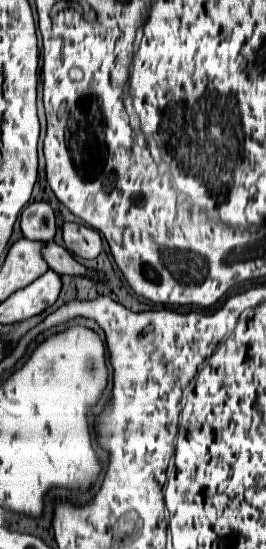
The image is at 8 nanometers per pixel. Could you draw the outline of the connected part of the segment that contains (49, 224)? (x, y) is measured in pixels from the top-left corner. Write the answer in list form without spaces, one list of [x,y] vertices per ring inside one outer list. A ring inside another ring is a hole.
[[[33,202],[21,214],[21,230],[29,240],[53,240],[55,236],[55,214],[47,202]]]

